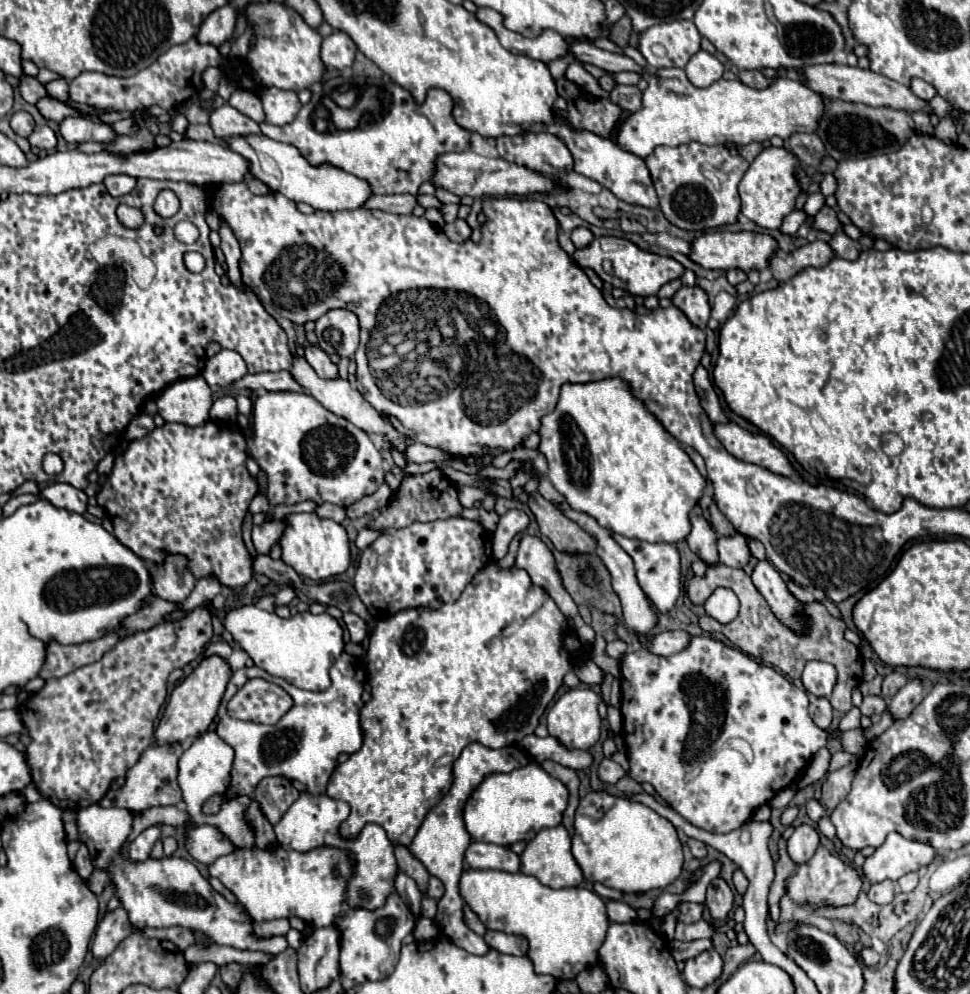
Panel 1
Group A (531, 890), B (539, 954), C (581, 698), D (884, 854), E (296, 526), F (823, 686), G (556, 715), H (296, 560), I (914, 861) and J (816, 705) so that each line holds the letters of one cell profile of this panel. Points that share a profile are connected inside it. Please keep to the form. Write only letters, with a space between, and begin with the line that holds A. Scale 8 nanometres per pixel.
A B
C G
D I
E H
F
J

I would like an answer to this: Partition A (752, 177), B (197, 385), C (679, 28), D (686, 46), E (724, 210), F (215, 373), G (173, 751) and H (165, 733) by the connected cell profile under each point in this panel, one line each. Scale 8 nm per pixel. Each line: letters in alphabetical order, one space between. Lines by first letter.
A
B
C D
E
F
G
H

